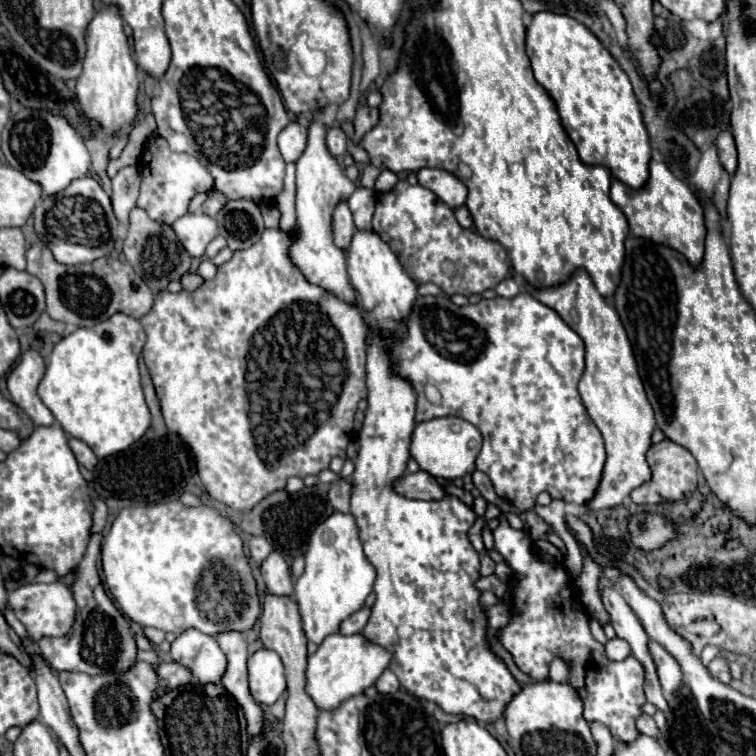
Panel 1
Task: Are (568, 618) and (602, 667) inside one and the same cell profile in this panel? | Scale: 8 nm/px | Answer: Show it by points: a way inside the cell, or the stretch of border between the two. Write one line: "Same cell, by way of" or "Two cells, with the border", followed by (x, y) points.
Same cell, by way of (598, 654)

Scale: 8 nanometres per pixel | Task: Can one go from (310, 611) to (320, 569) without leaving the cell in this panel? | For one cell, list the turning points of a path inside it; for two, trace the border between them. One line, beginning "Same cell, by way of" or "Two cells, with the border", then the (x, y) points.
Same cell, by way of (307, 602), (314, 591)

